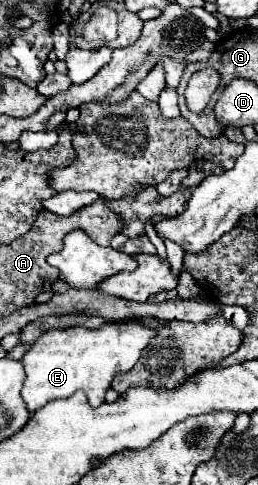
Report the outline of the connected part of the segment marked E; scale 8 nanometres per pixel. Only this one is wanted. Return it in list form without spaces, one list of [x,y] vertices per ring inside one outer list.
[[[109,322],[97,330],[75,326],[67,330],[43,332],[21,360],[27,374],[21,390],[27,410],[33,414],[45,402],[53,398],[69,398],[77,390],[85,392],[91,408],[101,406],[105,402],[105,392],[109,390],[113,378],[133,368],[133,364],[139,360],[143,348],[153,336],[155,330],[139,322]]]

